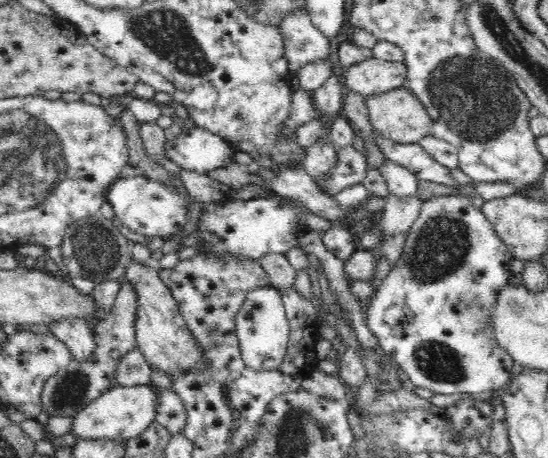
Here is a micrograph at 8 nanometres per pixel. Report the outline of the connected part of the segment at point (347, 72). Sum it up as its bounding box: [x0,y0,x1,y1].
[339,56,407,98]

